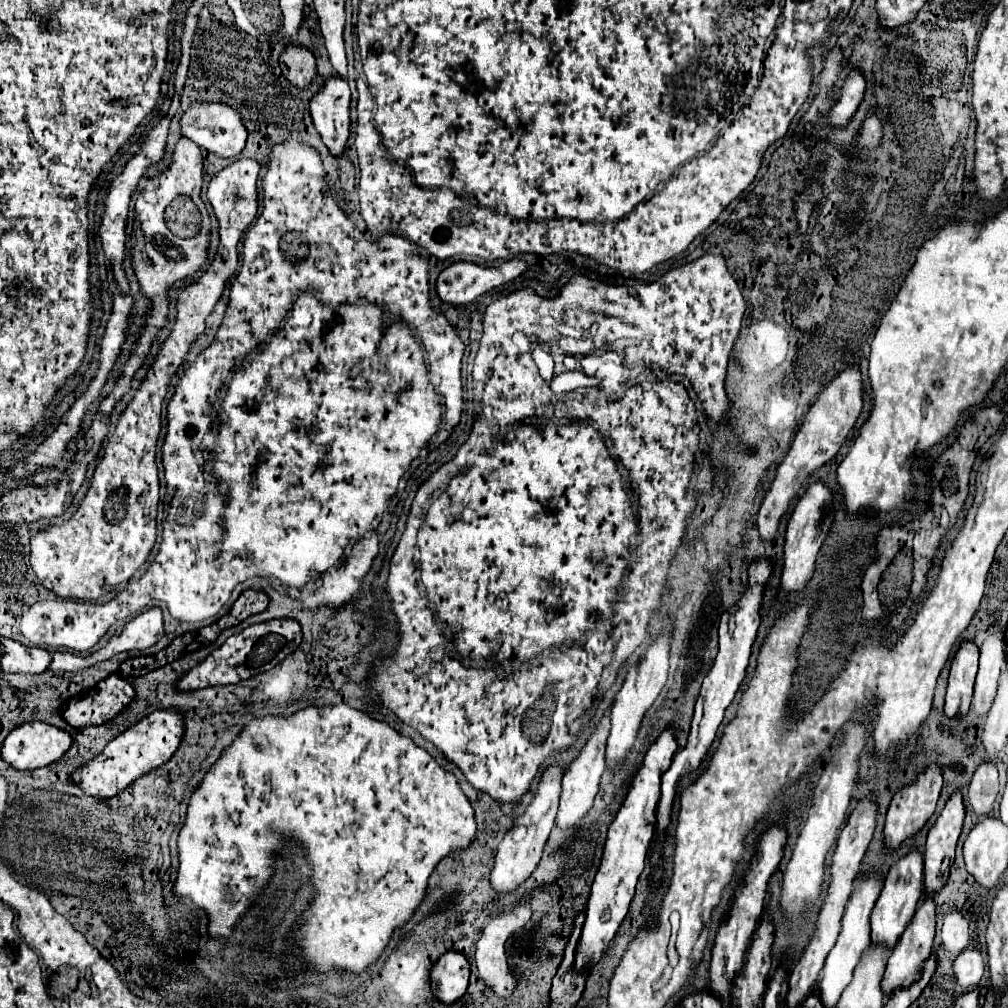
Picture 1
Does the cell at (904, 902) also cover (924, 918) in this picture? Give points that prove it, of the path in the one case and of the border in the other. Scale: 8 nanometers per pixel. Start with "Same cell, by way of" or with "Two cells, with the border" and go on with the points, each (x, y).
Two cells, with the border (891, 950), (896, 945), (896, 942), (898, 942), (898, 938), (906, 929), (906, 926), (910, 923), (912, 916), (916, 913), (924, 892)

